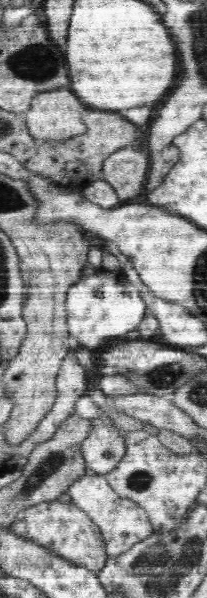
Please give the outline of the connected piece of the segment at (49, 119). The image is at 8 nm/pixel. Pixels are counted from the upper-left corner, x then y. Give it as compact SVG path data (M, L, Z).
M69 88L51 89L42 93L36 93L26 113L26 126L29 133L38 142L65 142L64 140L83 134L86 131L82 116L85 106L81 100L69 92Z

